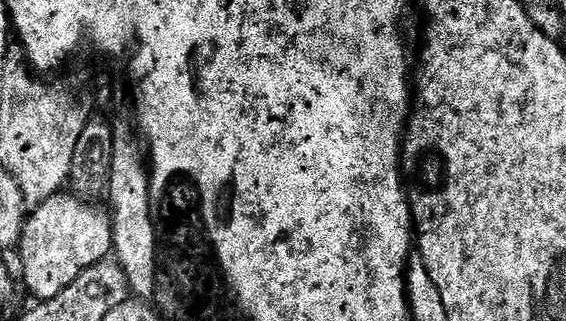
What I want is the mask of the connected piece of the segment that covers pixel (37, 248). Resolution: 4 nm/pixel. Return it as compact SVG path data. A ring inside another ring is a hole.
M59 192L46 200L27 215L20 233L18 251L20 262L24 265L24 286L33 294L33 299L45 302L62 288L74 282L86 268L95 262L105 261L113 253L112 247L112 219L107 209L99 210L96 204L85 200L71 192Z

